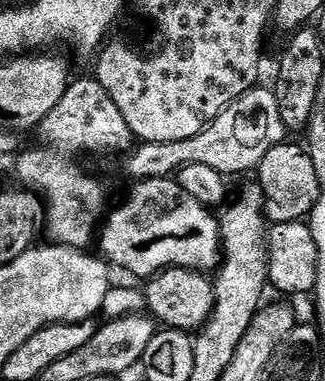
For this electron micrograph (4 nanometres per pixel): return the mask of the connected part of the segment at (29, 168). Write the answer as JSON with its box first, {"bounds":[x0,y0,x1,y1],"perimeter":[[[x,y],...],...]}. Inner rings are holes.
{"bounds":[17,77,135,250],"perimeter":[[[96,77],[81,78],[70,81],[67,92],[47,112],[39,127],[39,135],[45,141],[45,146],[37,146],[34,150],[28,148],[20,151],[17,162],[17,178],[22,187],[32,190],[33,193],[41,195],[44,203],[44,233],[49,233],[48,241],[59,246],[69,246],[73,250],[85,250],[89,245],[94,245],[95,231],[102,225],[110,205],[109,194],[105,186],[93,174],[88,174],[79,163],[73,162],[80,154],[117,154],[128,151],[134,145],[135,139],[131,128],[127,128],[127,120],[119,113],[119,107],[115,100],[107,96],[103,84],[99,84]]]}

